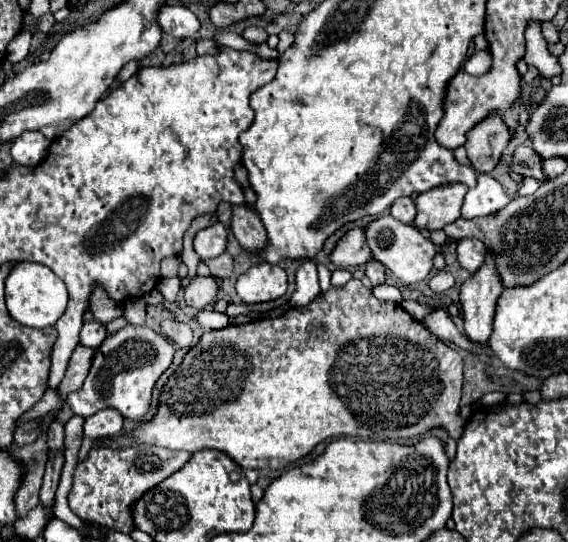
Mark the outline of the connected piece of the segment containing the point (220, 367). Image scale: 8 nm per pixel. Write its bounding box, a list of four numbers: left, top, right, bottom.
[96,279,464,469]

